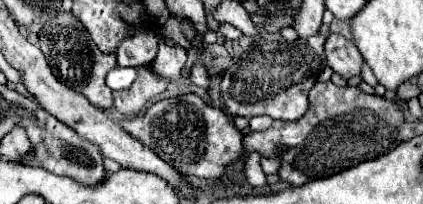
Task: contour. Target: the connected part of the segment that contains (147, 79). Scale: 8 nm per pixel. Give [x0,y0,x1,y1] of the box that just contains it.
[114,65,168,115]

